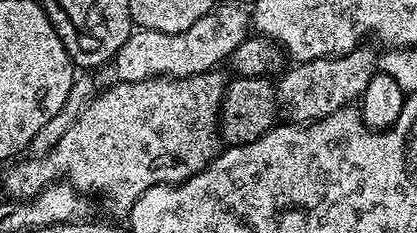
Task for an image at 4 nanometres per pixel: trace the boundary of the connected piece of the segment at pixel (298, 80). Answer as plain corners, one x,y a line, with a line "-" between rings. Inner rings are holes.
359,45
340,57
320,57
290,66
277,81
278,104
284,116
286,113
286,118
294,124
308,124
354,104
377,71
376,58
376,52

